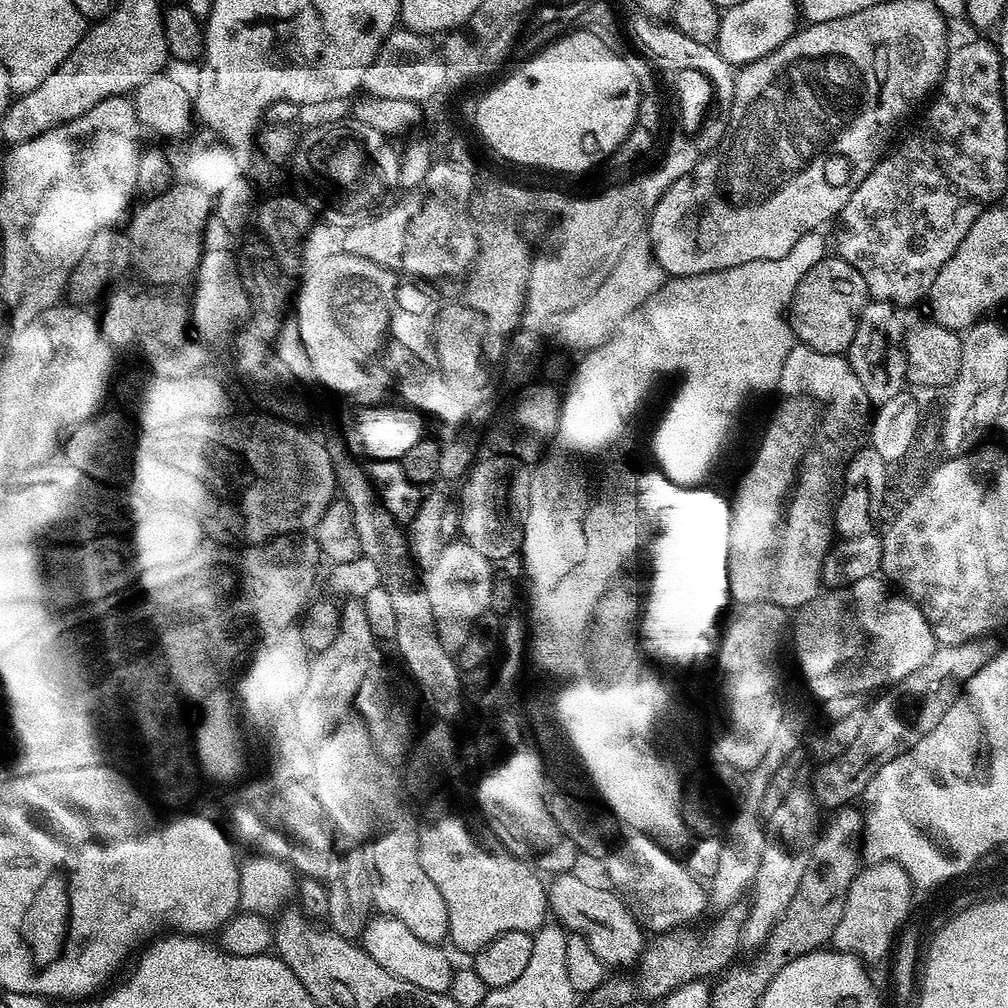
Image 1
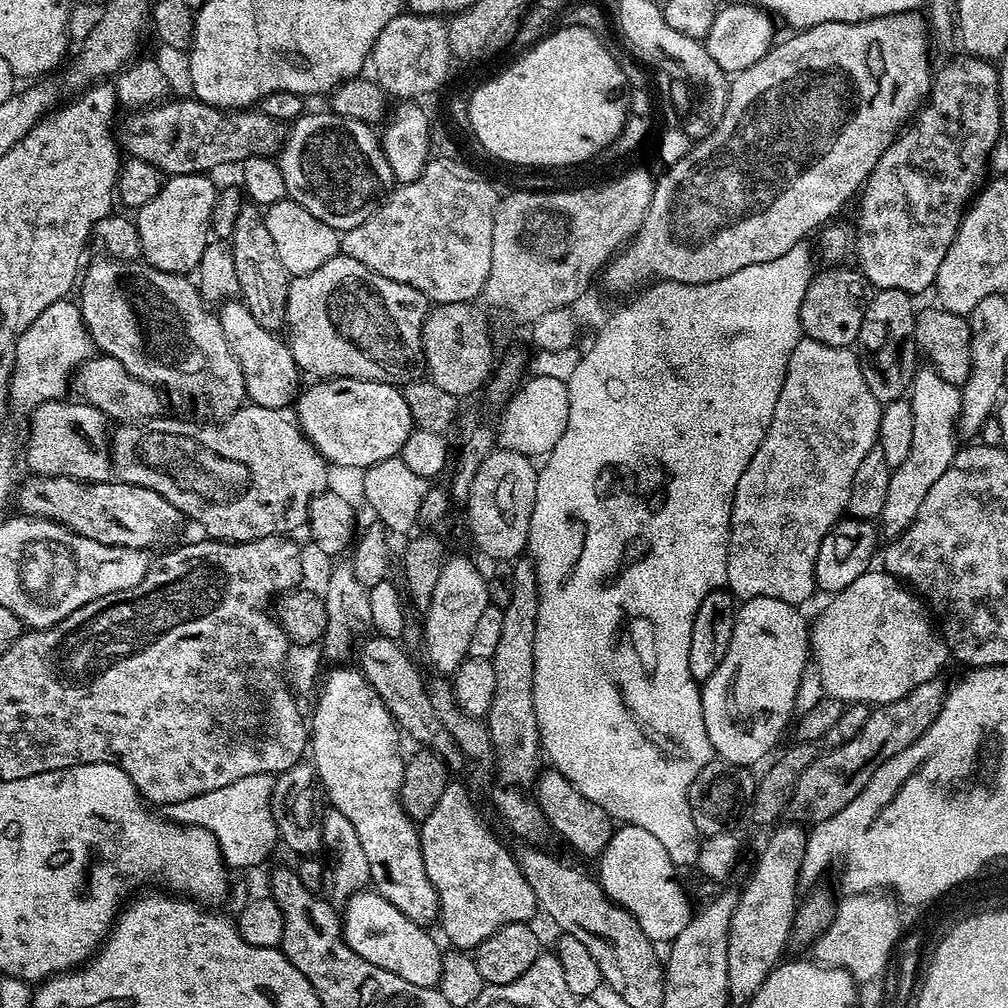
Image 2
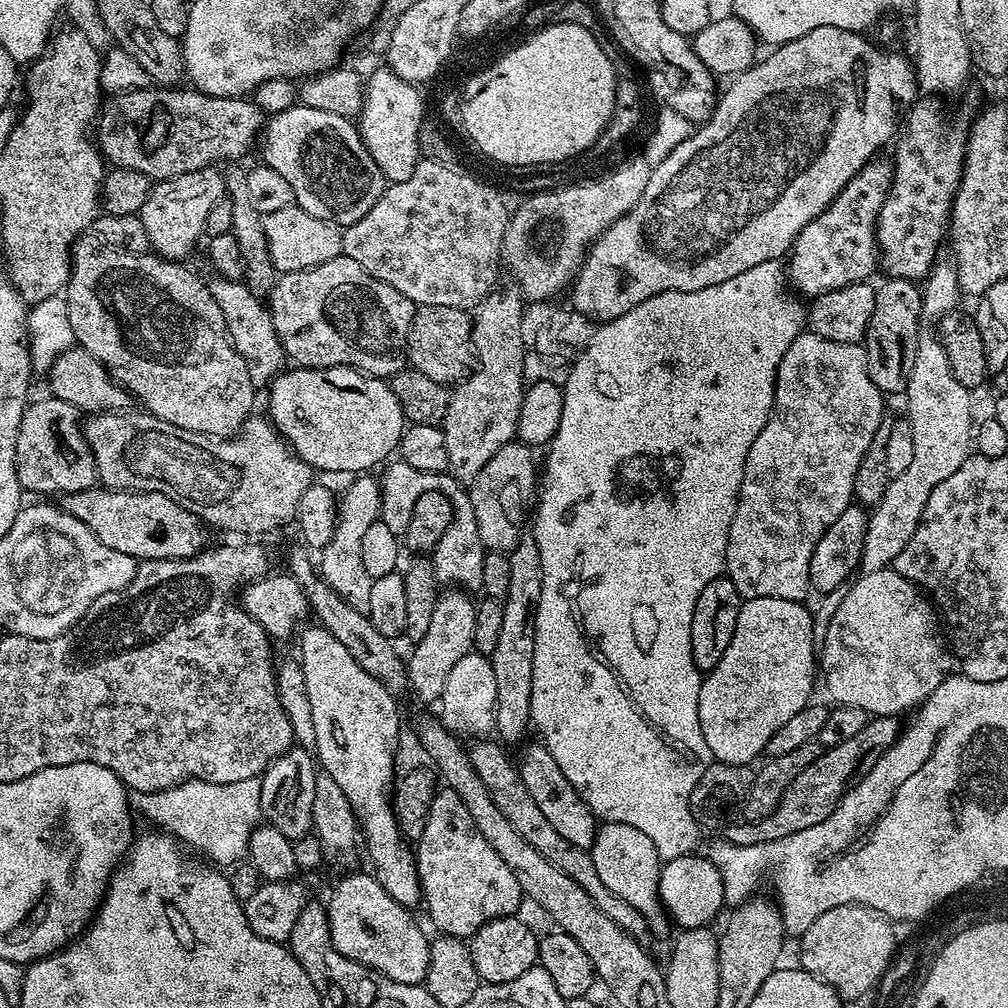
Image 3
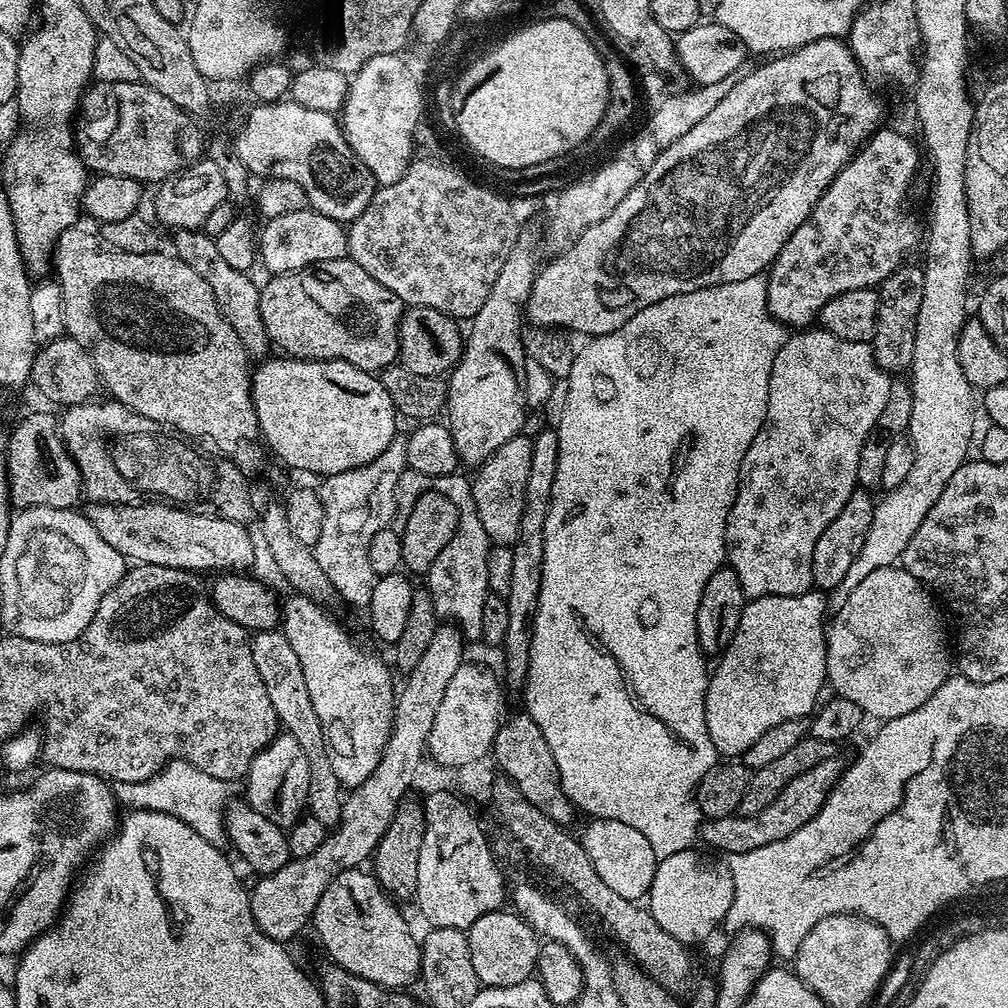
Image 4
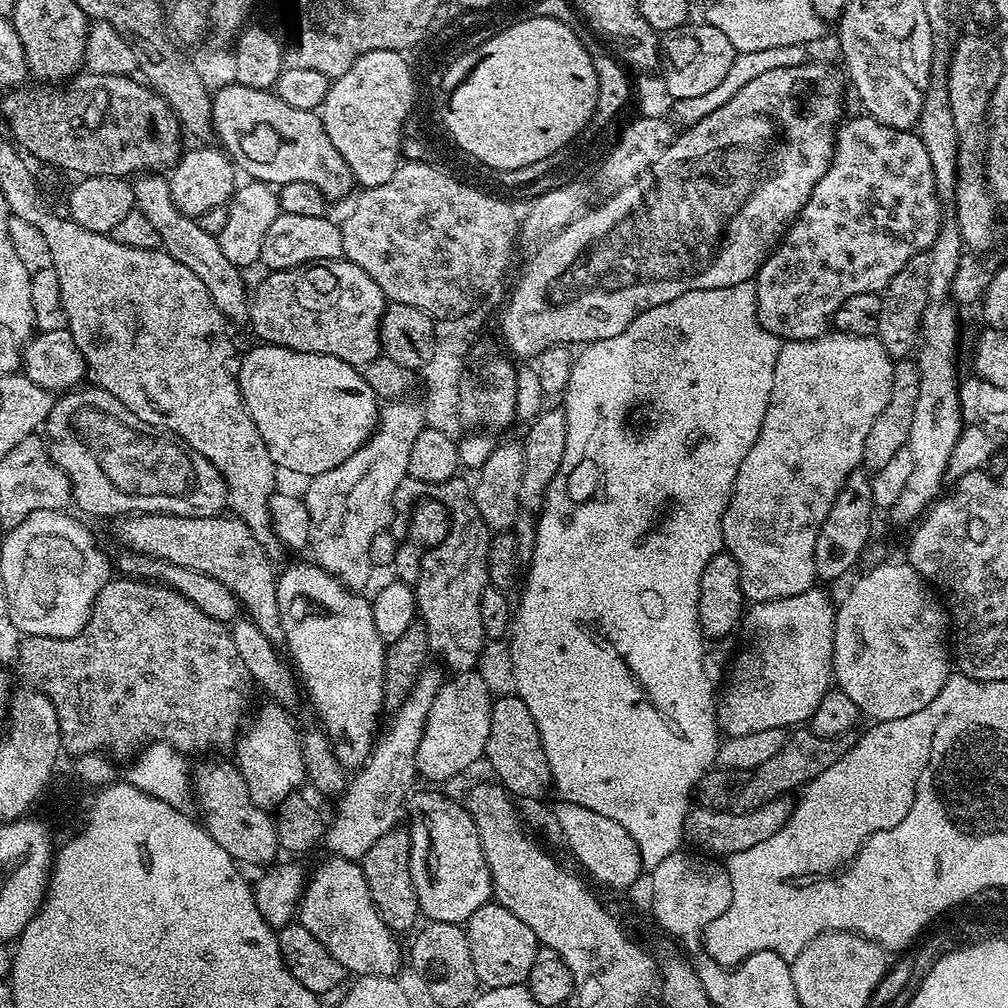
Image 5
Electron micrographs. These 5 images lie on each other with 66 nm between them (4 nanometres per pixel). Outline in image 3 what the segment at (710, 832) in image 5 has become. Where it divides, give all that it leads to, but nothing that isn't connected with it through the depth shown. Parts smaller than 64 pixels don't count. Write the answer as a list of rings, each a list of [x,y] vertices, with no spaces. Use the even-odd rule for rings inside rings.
[[[873,716],[866,726],[862,726],[860,733],[854,734],[854,738],[833,748],[824,748],[816,755],[814,762],[810,762],[810,766],[806,766],[806,770],[802,770],[802,774],[798,774],[790,786],[786,786],[774,811],[761,820],[748,820],[744,824],[729,823],[723,829],[723,839],[737,846],[772,844],[775,840],[785,840],[790,834],[798,834],[798,830],[810,830],[810,826],[818,826],[818,822],[830,818],[849,788],[866,775],[884,751],[895,742],[902,728],[900,722],[894,716]]]

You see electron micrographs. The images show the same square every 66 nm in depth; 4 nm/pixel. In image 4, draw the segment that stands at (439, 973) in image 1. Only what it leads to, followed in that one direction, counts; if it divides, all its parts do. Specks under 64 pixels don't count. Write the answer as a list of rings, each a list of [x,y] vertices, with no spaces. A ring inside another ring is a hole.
[[[363,867],[347,868],[336,875],[330,886],[326,886],[310,924],[313,929],[316,927],[316,936],[321,946],[328,951],[327,959],[331,963],[385,990],[404,990],[411,980],[415,981],[419,977],[421,941],[408,929],[403,914],[395,906],[371,871]]]

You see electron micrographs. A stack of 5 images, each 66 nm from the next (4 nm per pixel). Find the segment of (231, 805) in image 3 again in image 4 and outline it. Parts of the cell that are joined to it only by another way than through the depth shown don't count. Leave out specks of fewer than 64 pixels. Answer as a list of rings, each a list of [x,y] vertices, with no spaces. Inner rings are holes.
[[[169,760],[149,780],[133,784],[116,784],[114,791],[121,805],[130,804],[128,806],[134,810],[141,808],[151,812],[170,814],[186,822],[186,826],[190,826],[194,834],[202,834],[206,842],[220,846],[226,840],[224,813],[233,799],[232,788],[234,784],[231,780],[210,778],[210,774],[198,770],[198,766],[185,760]]]

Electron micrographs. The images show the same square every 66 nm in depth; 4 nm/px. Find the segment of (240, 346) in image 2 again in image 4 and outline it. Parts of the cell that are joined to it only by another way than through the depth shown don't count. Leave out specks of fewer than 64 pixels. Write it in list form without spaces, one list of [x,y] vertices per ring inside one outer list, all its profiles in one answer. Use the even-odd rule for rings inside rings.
[[[182,228],[175,233],[172,240],[174,254],[186,266],[190,266],[201,278],[208,283],[210,290],[214,290],[214,298],[230,326],[238,334],[242,346],[247,350],[249,357],[264,358],[269,355],[270,341],[266,332],[266,326],[262,322],[262,310],[260,309],[260,288],[251,280],[248,272],[234,270],[234,266],[227,264],[218,251],[215,239],[207,236],[203,230],[195,228]]]

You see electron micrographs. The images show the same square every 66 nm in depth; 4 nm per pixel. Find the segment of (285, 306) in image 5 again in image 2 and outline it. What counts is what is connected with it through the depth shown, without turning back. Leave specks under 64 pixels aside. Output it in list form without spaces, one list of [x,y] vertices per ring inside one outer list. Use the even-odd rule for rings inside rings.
[[[338,254],[334,258],[330,258],[330,262],[326,262],[322,266],[318,266],[318,270],[314,270],[310,274],[302,274],[301,276],[291,277],[289,286],[289,294],[286,298],[285,320],[286,343],[288,349],[292,352],[292,357],[297,368],[301,373],[312,375],[312,378],[331,378],[333,376],[345,376],[346,378],[358,378],[359,380],[373,380],[374,382],[382,382],[383,384],[395,384],[397,386],[405,386],[421,379],[425,375],[424,351],[422,350],[422,326],[424,320],[428,317],[428,309],[430,301],[428,297],[423,296],[414,286],[406,286],[402,282],[394,282],[390,278],[382,278],[382,274],[374,274],[374,270],[370,270],[366,266],[362,266],[362,262],[354,262],[354,258]]]

